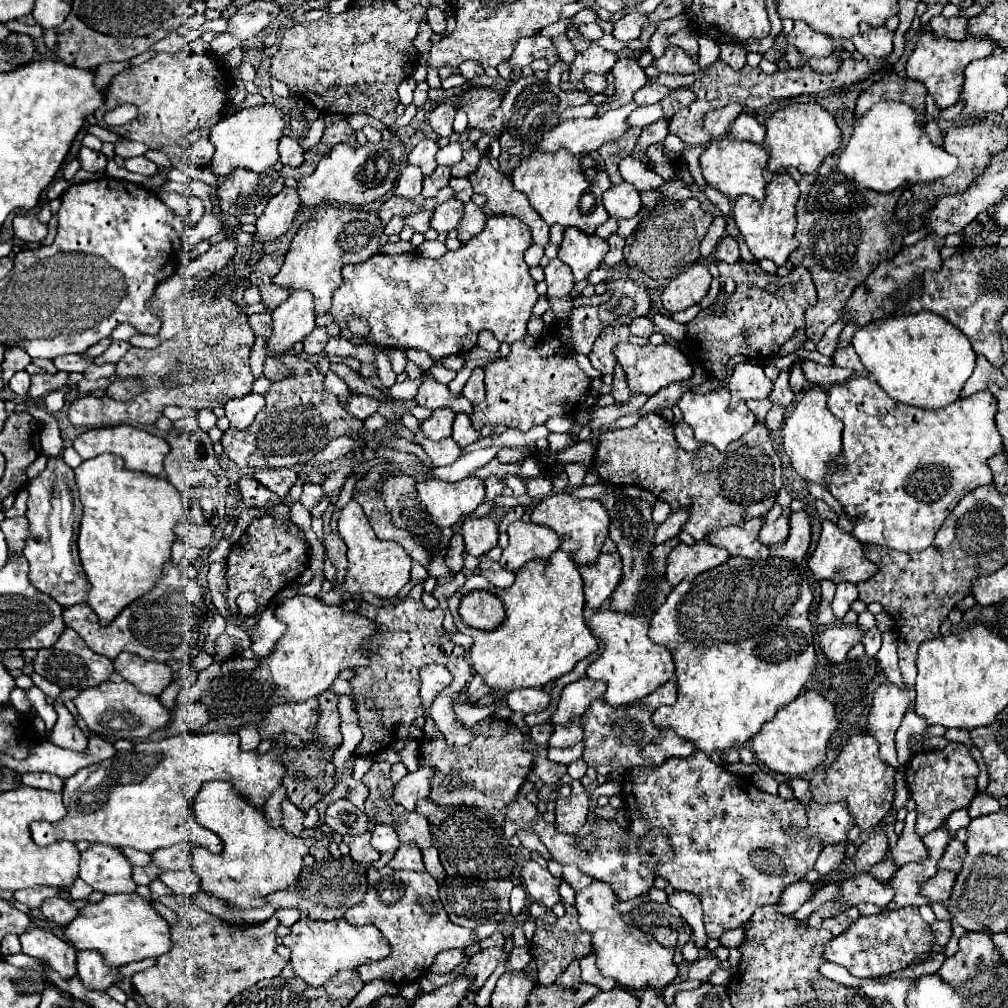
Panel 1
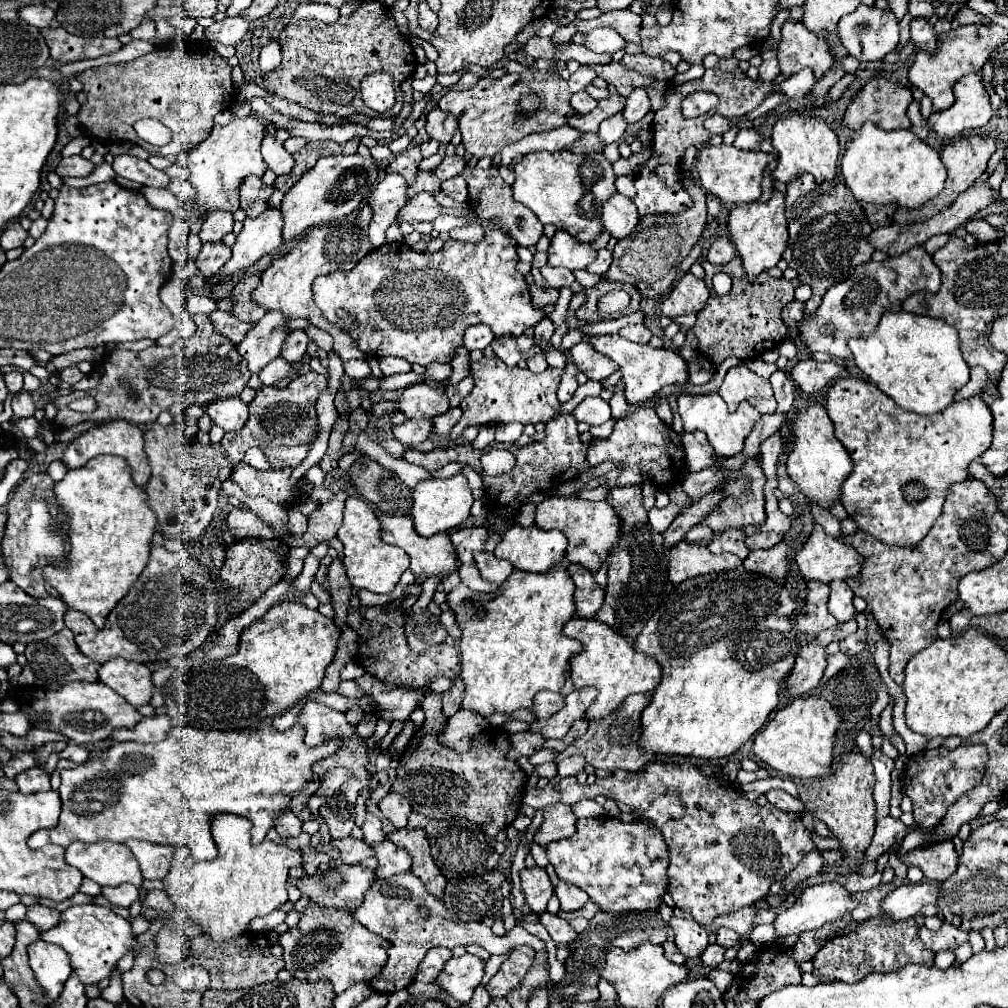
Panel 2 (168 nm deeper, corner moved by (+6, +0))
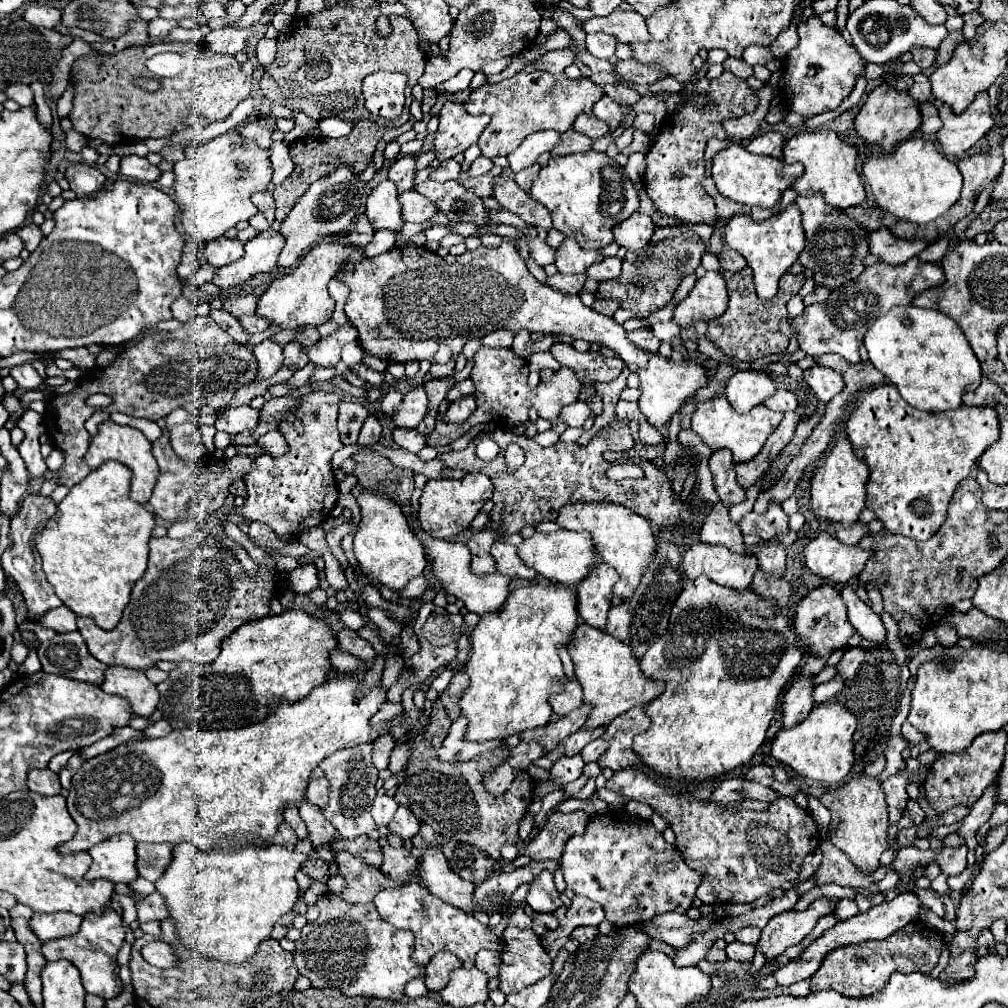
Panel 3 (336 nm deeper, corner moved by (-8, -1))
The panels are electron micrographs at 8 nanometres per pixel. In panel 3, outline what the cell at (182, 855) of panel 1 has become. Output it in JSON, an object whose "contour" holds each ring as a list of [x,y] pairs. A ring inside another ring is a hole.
{"contour":[[[136,844],[136,870],[142,878],[154,883],[172,860],[172,844]]]}

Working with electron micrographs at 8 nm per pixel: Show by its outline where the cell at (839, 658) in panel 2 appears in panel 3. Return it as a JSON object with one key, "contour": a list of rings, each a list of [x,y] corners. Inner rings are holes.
{"contour":[[[830,680],[830,682],[824,682],[824,684],[818,684],[816,686],[816,692],[814,692],[814,700],[816,704],[822,704],[822,702],[828,702],[834,694],[838,694],[842,690],[842,680]]]}

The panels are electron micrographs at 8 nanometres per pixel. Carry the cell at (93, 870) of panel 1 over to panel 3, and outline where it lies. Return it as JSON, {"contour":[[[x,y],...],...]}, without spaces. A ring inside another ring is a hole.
{"contour":[[[116,834],[94,848],[88,850],[92,856],[92,866],[88,874],[84,876],[86,880],[96,880],[96,878],[106,878],[112,882],[124,882],[130,884],[132,880],[138,878],[136,872],[136,842],[128,834]]]}

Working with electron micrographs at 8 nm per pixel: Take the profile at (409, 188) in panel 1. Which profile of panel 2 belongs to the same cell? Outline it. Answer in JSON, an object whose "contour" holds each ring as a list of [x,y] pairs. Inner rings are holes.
{"contour":[[[388,173],[378,187],[370,195],[370,205],[374,209],[374,217],[368,229],[368,239],[374,247],[380,247],[386,243],[386,229],[396,221],[398,211],[402,209],[402,203],[408,199],[408,183],[402,179],[402,175]]]}

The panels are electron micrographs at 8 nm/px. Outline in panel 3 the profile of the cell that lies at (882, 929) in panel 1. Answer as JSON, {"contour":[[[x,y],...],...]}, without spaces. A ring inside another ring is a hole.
{"contour":[[[912,922],[892,936],[884,940],[870,940],[864,944],[852,944],[838,948],[836,952],[830,952],[818,972],[810,978],[810,992],[820,992],[824,988],[832,988],[840,992],[842,996],[868,996],[884,988],[892,972],[930,972],[940,958],[940,952],[944,948],[944,940],[940,942],[940,934],[932,928],[928,928],[922,922]]]}

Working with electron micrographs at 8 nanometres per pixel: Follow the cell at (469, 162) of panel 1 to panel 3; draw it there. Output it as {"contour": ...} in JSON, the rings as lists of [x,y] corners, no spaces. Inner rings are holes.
{"contour":[[[446,160],[442,162],[432,174],[430,180],[436,182],[446,182],[446,180],[458,180],[460,178],[460,164],[456,160]]]}

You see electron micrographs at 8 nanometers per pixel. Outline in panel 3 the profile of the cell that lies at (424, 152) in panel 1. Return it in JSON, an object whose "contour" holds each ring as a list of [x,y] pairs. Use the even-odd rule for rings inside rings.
{"contour":[[[402,156],[398,158],[390,170],[388,170],[388,180],[392,180],[398,188],[398,192],[406,192],[406,190],[412,190],[412,180],[414,180],[414,162],[416,158],[414,156]]]}

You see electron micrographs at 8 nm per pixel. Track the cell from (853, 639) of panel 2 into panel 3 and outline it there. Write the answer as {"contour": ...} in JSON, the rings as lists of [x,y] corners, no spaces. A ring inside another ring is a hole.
{"contour":[[[858,646],[848,648],[842,656],[842,660],[836,664],[836,676],[844,678],[844,680],[850,680],[856,674],[862,660],[864,660],[864,650],[862,648],[858,648]]]}

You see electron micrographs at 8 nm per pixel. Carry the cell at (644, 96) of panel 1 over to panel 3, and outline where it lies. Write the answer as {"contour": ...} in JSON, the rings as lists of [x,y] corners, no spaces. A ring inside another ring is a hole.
{"contour":[[[640,112],[640,114],[636,116],[636,120],[634,120],[634,130],[640,130],[640,132],[644,132],[644,134],[652,134],[654,128],[656,128],[656,124],[654,124],[654,116],[652,116],[652,114]]]}

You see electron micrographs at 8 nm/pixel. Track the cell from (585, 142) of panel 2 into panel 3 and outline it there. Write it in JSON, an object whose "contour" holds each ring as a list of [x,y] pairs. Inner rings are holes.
{"contour":[[[568,130],[566,134],[562,134],[560,144],[556,144],[550,154],[552,156],[566,156],[566,154],[572,154],[572,152],[584,152],[590,146],[592,146],[592,140],[588,136],[578,134],[574,130]]]}

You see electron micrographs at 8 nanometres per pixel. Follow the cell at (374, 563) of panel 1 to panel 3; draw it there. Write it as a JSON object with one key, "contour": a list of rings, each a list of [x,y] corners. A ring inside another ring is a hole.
{"contour":[[[362,492],[356,500],[360,506],[362,520],[354,536],[354,554],[362,566],[362,572],[370,576],[372,582],[384,584],[392,590],[404,588],[428,566],[424,546],[420,544],[420,540],[416,540],[406,516],[396,502],[372,492]]]}

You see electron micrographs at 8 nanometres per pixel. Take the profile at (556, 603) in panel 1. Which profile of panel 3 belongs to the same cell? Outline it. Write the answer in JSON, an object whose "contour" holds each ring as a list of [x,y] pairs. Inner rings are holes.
{"contour":[[[564,584],[518,586],[498,608],[498,612],[480,616],[478,626],[470,634],[472,654],[466,664],[466,674],[470,676],[470,684],[464,690],[462,698],[458,700],[462,716],[468,718],[464,740],[472,742],[504,740],[512,734],[540,728],[550,722],[552,708],[548,704],[548,696],[562,692],[560,678],[564,678],[558,648],[564,648],[572,640],[576,620],[578,620],[576,592]]]}

